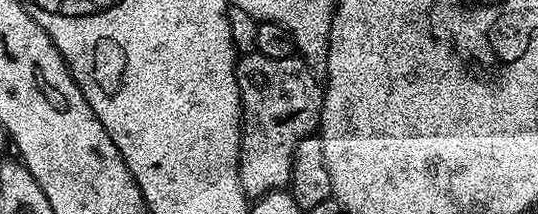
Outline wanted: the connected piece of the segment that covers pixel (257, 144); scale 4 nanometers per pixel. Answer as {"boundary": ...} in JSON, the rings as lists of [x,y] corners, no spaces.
{"boundary":[[[255,51],[237,60],[236,82],[242,114],[240,182],[245,197],[265,197],[273,189],[284,189],[291,182],[294,147],[317,132],[324,102],[322,85],[303,57],[270,59],[270,55]]]}

